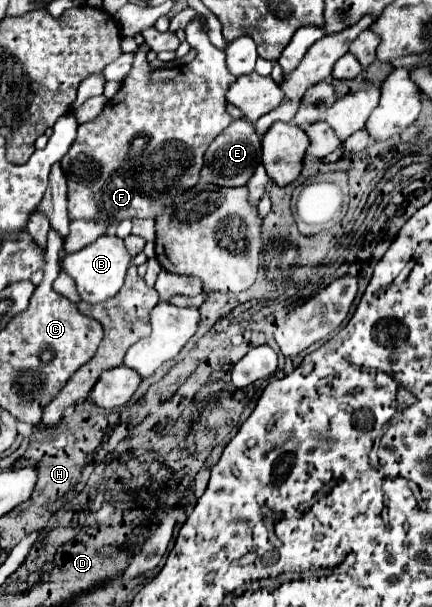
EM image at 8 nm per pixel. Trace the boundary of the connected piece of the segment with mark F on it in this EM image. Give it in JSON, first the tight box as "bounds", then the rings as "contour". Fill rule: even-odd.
{"bounds":[62,19,236,227],"contour":[[[194,19],[194,43],[198,43],[198,55],[196,55],[196,59],[194,59],[192,63],[180,65],[180,67],[172,67],[172,69],[154,69],[154,71],[148,67],[148,61],[146,61],[146,51],[151,49],[148,45],[142,45],[142,47],[138,49],[138,53],[136,53],[132,71],[128,73],[126,81],[124,81],[122,87],[120,87],[120,91],[110,99],[110,103],[102,109],[102,113],[100,113],[94,121],[78,125],[78,137],[76,137],[76,141],[72,143],[72,147],[70,147],[70,151],[66,153],[66,157],[62,157],[62,169],[64,169],[66,181],[68,181],[68,217],[70,217],[70,221],[76,221],[76,219],[86,219],[86,221],[90,221],[90,219],[94,219],[94,221],[98,221],[98,223],[106,223],[106,225],[116,227],[116,225],[118,225],[120,221],[124,221],[124,219],[134,219],[134,217],[138,217],[138,219],[146,219],[146,217],[156,219],[156,217],[174,201],[174,197],[176,197],[178,193],[184,193],[186,189],[192,189],[192,187],[198,183],[198,177],[200,177],[200,171],[202,171],[202,157],[204,157],[208,145],[210,145],[210,143],[230,125],[230,121],[232,121],[232,117],[226,113],[226,99],[224,99],[224,95],[226,95],[230,83],[232,83],[236,77],[226,69],[224,51],[216,49],[216,47],[208,41],[208,35],[202,31],[202,25],[200,25],[198,19]],[[136,135],[146,137],[148,143],[146,143],[144,151],[142,151],[138,157],[132,157],[132,155],[130,155],[130,149],[132,149],[132,139],[134,139]]]}

